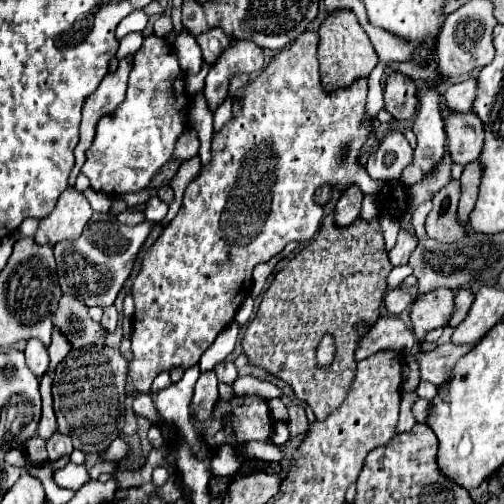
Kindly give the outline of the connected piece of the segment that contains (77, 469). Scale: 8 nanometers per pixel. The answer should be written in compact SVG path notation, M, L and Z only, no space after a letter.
M71 461L55 472L54 479L58 486L72 491L77 491L91 480L83 465L76 465Z

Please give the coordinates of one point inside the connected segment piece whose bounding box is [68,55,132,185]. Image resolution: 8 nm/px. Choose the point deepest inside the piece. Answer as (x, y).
(110, 93)

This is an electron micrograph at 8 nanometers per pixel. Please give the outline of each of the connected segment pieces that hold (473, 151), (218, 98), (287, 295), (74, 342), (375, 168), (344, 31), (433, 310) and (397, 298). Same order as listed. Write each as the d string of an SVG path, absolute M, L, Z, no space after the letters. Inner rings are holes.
M444 109L442 117L444 117L444 131L452 163L468 165L476 161L484 145L484 127L478 115L474 115L474 111L458 113Z
M230 37L230 45L216 59L216 65L210 67L210 73L206 77L204 97L208 101L210 111L216 111L216 107L228 97L228 83L234 75L250 75L254 71L260 71L262 65L264 55L256 43L250 43L248 39Z
M324 217L320 231L312 243L308 243L284 269L280 269L262 297L258 311L244 331L242 349L248 355L250 363L264 367L268 373L286 381L298 399L306 401L316 419L324 421L332 411L336 411L350 393L356 373L356 357L354 351L362 339L358 333L358 325L362 323L370 329L380 317L380 303L386 291L386 275L390 273L390 259L384 247L384 235L380 231L378 221L364 221L358 219L350 227L336 227L332 217ZM324 333L332 333L336 337L338 353L330 369L318 369L314 363L314 349Z
M62 295L58 311L54 313L54 327L58 327L66 335L72 349L94 345L108 335L106 331L102 331L100 323L94 323L90 319L88 307L72 295Z
M386 131L376 153L370 155L366 171L378 181L398 181L402 171L412 163L412 147L398 131Z
M338 9L332 11L324 23L320 25L320 43L318 43L318 61L320 61L320 75L326 89L334 87L346 87L358 77L368 77L374 65L378 63L376 51L372 43L368 41L368 35L360 27L354 11L350 9Z
M434 289L422 295L412 305L412 325L415 339L422 341L424 333L436 327L446 327L450 315L454 313L454 291L452 289Z
M398 287L398 289L386 293L386 297L384 297L384 305L386 305L388 315L400 315L400 313L404 311L404 307L412 305L412 295L402 293L402 289Z

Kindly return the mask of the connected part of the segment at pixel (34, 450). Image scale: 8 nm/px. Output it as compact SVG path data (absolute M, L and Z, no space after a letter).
M34 435L34 437L28 439L28 443L24 445L24 453L26 453L30 465L40 465L48 461L46 441L40 439L38 435Z

